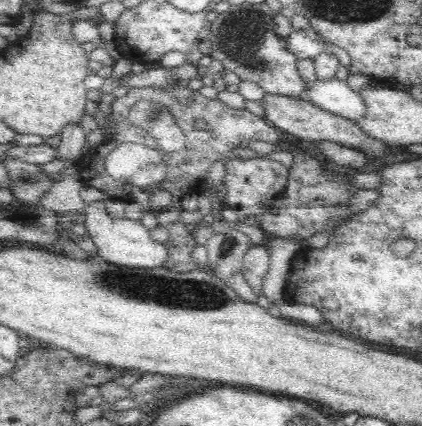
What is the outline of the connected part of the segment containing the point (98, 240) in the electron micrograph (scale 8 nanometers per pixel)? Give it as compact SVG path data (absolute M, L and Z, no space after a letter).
M91 201L85 203L83 209L82 223L86 227L86 233L97 246L97 255L113 265L123 265L125 267L161 267L165 263L167 248L164 243L158 243L149 234L149 230L141 224L139 220L126 217L113 218L109 215L103 201Z

